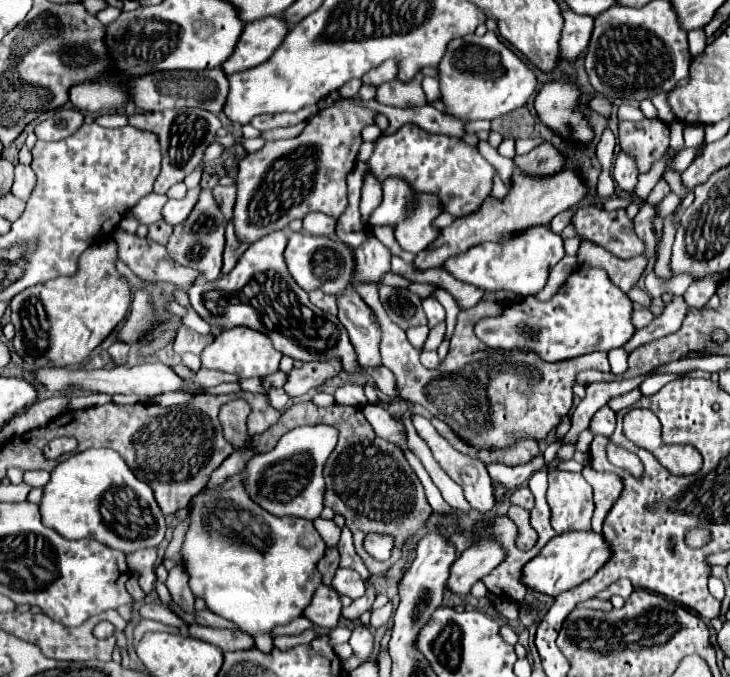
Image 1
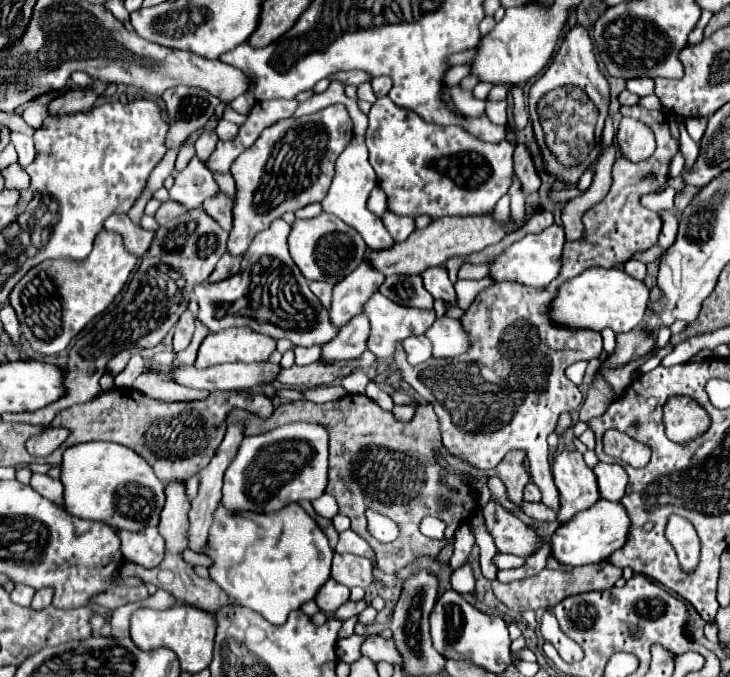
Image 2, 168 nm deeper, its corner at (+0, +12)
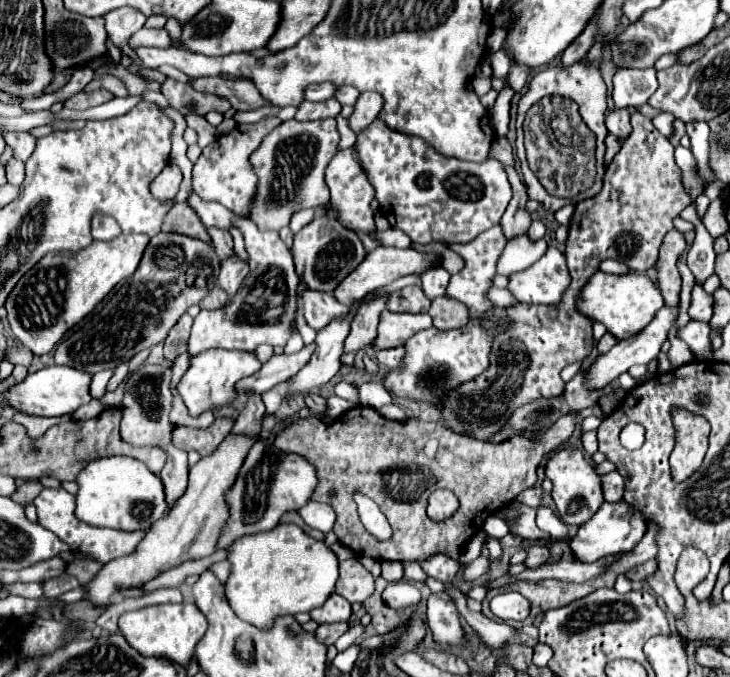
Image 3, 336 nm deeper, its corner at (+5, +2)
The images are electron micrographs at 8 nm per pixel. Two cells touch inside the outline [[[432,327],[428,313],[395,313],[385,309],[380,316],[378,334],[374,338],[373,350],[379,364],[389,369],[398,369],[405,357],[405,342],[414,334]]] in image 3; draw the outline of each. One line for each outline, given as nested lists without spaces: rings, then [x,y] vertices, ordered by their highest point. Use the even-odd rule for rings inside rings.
[[[385,309],[380,316],[378,334],[374,338],[373,350],[404,346],[414,334],[432,327],[428,313],[395,313]]]
[[[399,346],[397,348],[376,351],[374,356],[379,364],[384,364],[389,369],[398,369],[403,364],[405,354],[405,347]]]

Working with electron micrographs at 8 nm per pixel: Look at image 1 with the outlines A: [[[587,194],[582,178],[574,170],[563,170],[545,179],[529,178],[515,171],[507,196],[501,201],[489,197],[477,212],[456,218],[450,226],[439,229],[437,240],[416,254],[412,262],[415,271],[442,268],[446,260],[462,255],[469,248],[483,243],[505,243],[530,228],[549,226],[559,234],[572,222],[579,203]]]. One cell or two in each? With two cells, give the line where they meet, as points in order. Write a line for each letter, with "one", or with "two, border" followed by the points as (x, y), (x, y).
A: two, border (575, 208), (572, 206), (564, 209), (549, 222), (549, 225)

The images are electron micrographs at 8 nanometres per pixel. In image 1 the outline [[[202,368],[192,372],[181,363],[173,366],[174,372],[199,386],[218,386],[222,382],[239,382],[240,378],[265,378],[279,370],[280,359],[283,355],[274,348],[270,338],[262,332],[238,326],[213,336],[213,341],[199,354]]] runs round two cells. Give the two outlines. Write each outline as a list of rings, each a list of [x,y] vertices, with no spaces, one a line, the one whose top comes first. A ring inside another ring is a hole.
[[[238,326],[213,336],[213,341],[199,354],[202,368],[218,369],[240,378],[265,378],[279,370],[283,355],[274,348],[270,338],[262,332]]]
[[[181,363],[174,365],[173,370],[178,376],[206,388],[208,386],[218,386],[222,382],[239,382],[238,380],[240,380],[240,377],[236,374],[223,372],[223,370],[218,369],[200,368],[198,372],[192,372],[192,370],[189,370],[187,366],[183,366]]]

